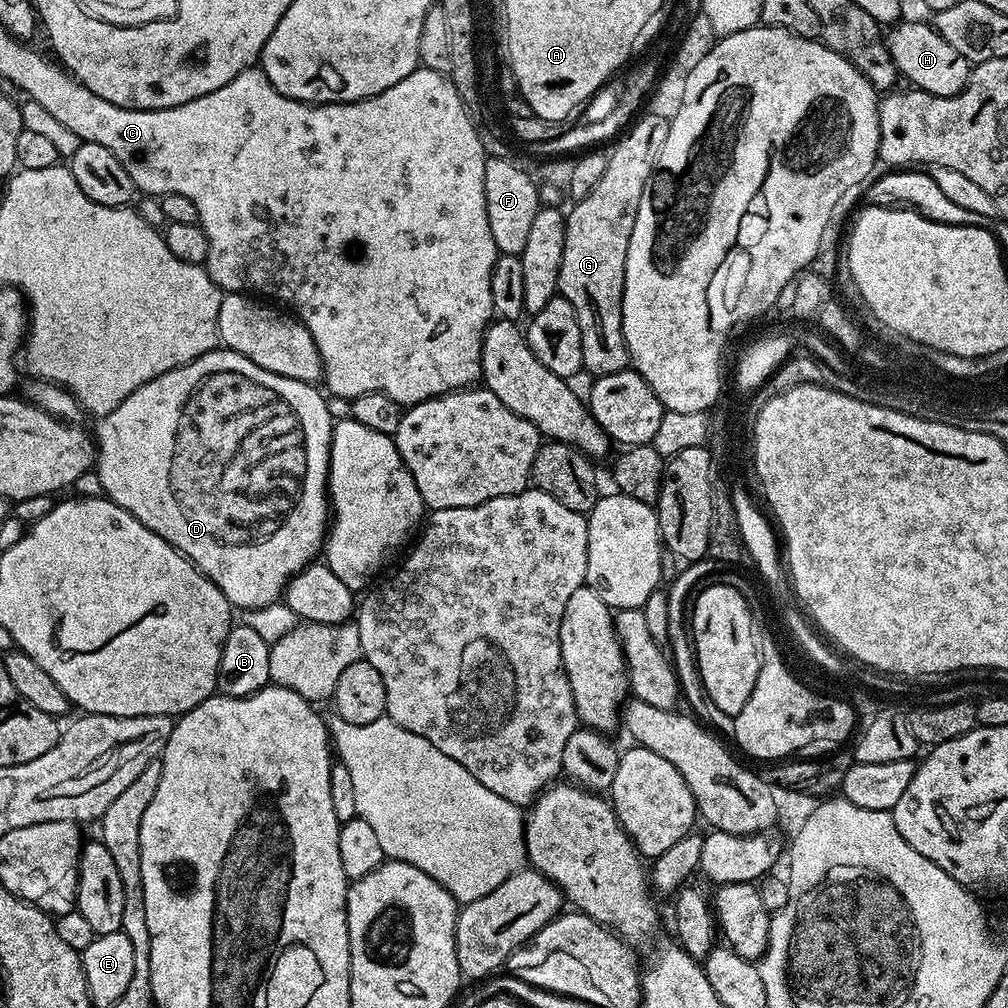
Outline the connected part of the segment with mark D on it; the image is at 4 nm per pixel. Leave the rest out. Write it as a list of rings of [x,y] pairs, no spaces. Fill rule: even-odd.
[[[218,346],[166,374],[158,374],[150,382],[138,386],[118,410],[99,417],[95,421],[94,443],[96,458],[94,461],[94,478],[102,482],[102,490],[107,499],[113,500],[122,510],[126,510],[146,530],[154,530],[170,546],[178,549],[193,566],[196,567],[232,604],[233,609],[243,610],[270,606],[283,597],[284,589],[292,577],[297,576],[307,564],[317,559],[323,549],[328,525],[330,523],[330,501],[328,498],[328,463],[330,462],[330,442],[334,415],[324,401],[325,393],[316,384],[307,384],[294,378],[282,378],[282,374],[270,374],[242,358],[234,350]]]

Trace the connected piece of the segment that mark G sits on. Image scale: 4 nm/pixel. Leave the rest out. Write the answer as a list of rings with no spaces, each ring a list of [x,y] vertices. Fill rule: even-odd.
[[[644,114],[628,133],[625,131],[612,144],[617,143],[608,152],[606,171],[598,178],[594,190],[586,198],[575,201],[573,208],[566,212],[566,246],[562,250],[562,270],[558,270],[558,292],[576,311],[578,330],[582,334],[583,371],[589,372],[592,378],[614,374],[630,364],[622,326],[626,250],[630,246],[638,202],[642,202],[642,190],[646,190],[662,142],[666,142],[669,123],[666,117]]]

